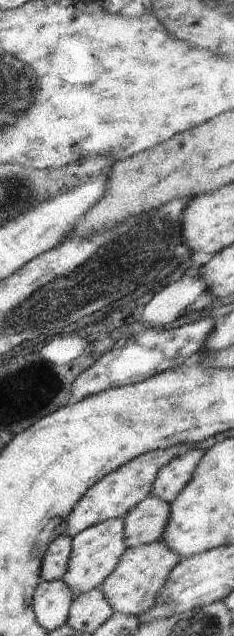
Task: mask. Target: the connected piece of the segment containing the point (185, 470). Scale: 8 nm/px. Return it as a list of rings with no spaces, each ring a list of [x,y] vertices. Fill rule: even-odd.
[[[189,450],[174,457],[159,470],[151,495],[170,504],[193,477],[193,472],[203,454],[203,450]]]

